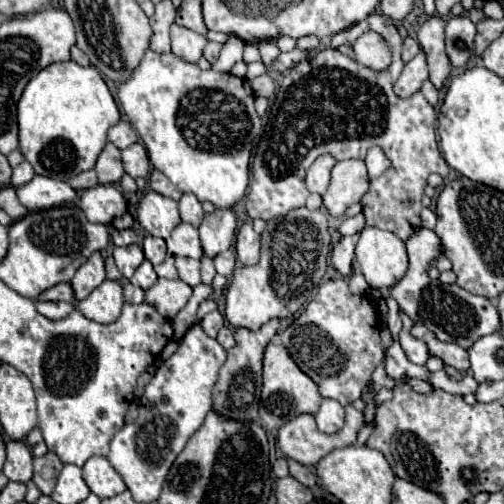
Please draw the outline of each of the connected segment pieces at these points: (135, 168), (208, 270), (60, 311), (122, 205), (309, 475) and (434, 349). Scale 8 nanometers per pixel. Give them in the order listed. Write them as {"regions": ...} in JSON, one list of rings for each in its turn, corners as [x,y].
{"regions":[[[[133,143],[131,147],[123,149],[121,159],[123,159],[125,173],[131,175],[133,179],[149,175],[149,155],[143,143]]],[[[207,255],[201,257],[201,281],[203,283],[211,283],[215,277],[215,267],[213,267],[213,259],[209,259]]],[[[35,301],[35,307],[47,319],[63,319],[73,309],[71,303],[63,303],[63,301],[59,301],[59,303],[57,301]]],[[[97,185],[83,191],[81,211],[91,223],[109,225],[115,217],[127,211],[127,201],[115,185]]],[[[287,459],[287,465],[289,465],[291,477],[295,477],[299,483],[303,483],[305,487],[311,487],[311,489],[317,485],[317,477],[309,467],[305,467],[305,465],[301,465],[301,463],[293,461],[293,459]]],[[[415,323],[411,327],[411,337],[423,341],[429,349],[431,357],[439,357],[445,365],[451,365],[453,369],[465,373],[469,369],[469,353],[457,343],[441,343],[433,331],[429,331],[423,323]]]]}

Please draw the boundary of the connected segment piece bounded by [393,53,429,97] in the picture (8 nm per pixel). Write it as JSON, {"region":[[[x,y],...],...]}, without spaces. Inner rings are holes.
{"region":[[[419,53],[417,57],[413,57],[405,67],[403,73],[399,75],[397,83],[395,83],[395,93],[399,97],[409,97],[413,93],[417,93],[423,85],[423,81],[427,79],[427,63],[425,63],[425,55]]]}

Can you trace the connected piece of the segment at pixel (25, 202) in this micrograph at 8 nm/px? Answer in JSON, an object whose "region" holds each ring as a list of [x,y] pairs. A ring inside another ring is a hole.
{"region":[[[35,175],[27,185],[17,189],[17,197],[23,207],[29,211],[51,209],[75,199],[75,189],[61,179],[51,179],[43,175]]]}

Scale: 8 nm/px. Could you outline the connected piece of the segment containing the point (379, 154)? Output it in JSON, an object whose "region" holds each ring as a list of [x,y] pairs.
{"region":[[[371,147],[371,149],[367,151],[365,165],[367,165],[369,177],[375,179],[375,177],[379,177],[381,173],[385,173],[385,171],[389,169],[389,159],[387,159],[387,155],[385,155],[379,147]]]}

